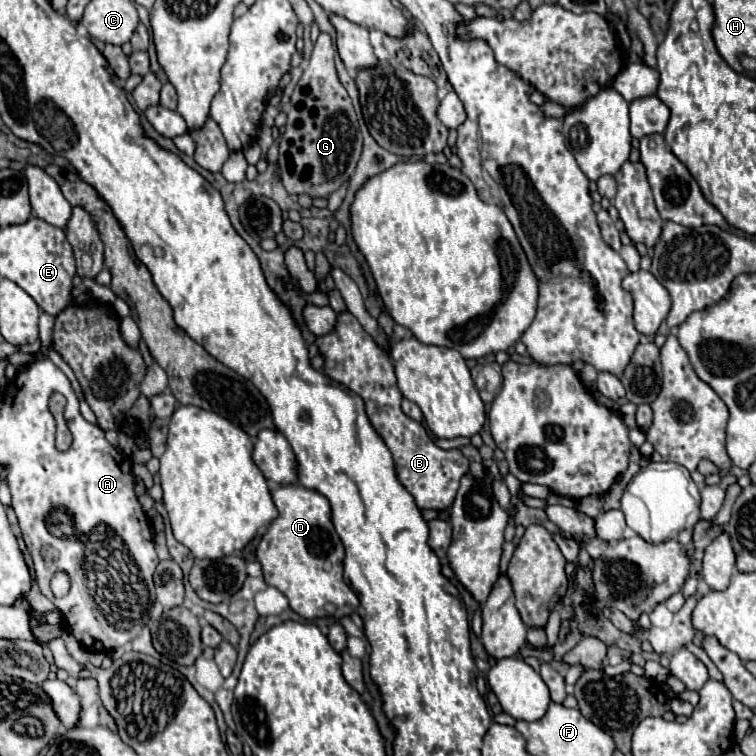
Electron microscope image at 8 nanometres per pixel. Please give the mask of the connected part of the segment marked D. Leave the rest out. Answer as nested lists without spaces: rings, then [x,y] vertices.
[[[296,484],[274,488],[272,500],[280,514],[256,548],[256,560],[262,564],[266,584],[276,586],[288,598],[290,608],[306,620],[352,614],[360,602],[342,578],[344,548],[330,520],[328,500],[316,490]]]

